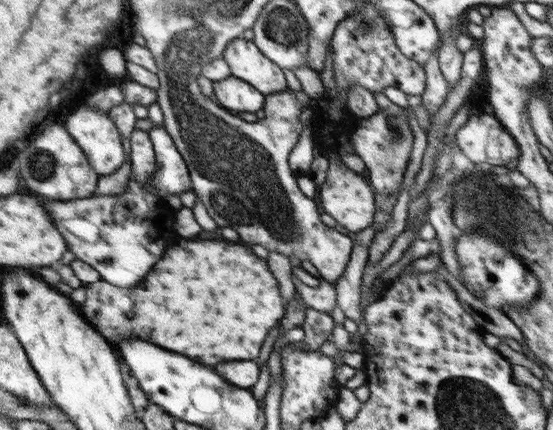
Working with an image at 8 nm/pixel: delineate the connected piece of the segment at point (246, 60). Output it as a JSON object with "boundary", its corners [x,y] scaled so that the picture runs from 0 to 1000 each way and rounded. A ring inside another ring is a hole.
{"boundary":[[[421,93],[409,109],[403,137],[416,156],[416,172],[427,181],[448,188],[470,216],[488,221],[517,212],[514,172],[495,142],[472,119],[459,93]]]}

